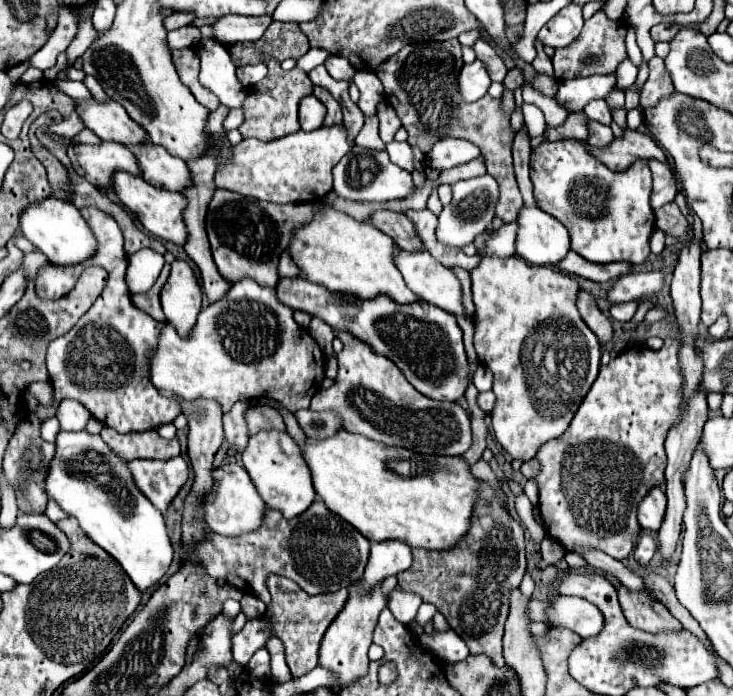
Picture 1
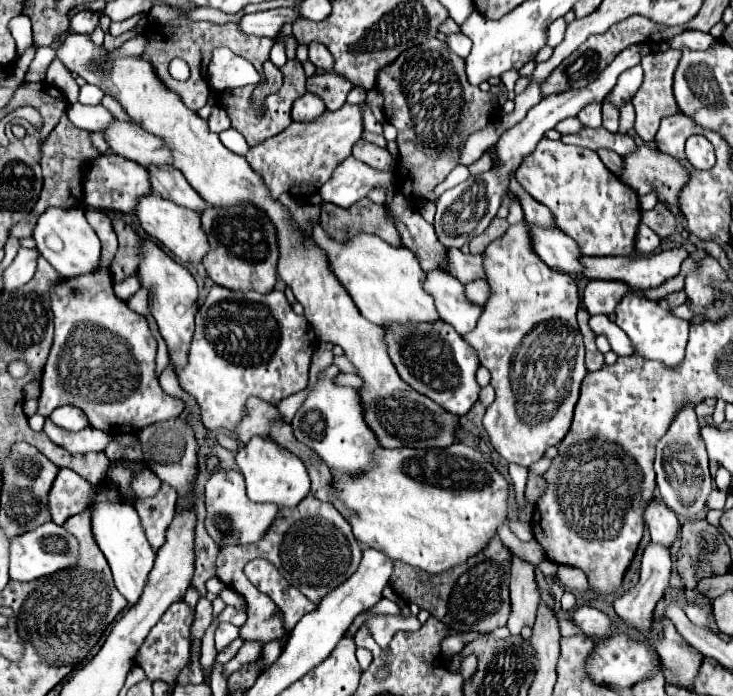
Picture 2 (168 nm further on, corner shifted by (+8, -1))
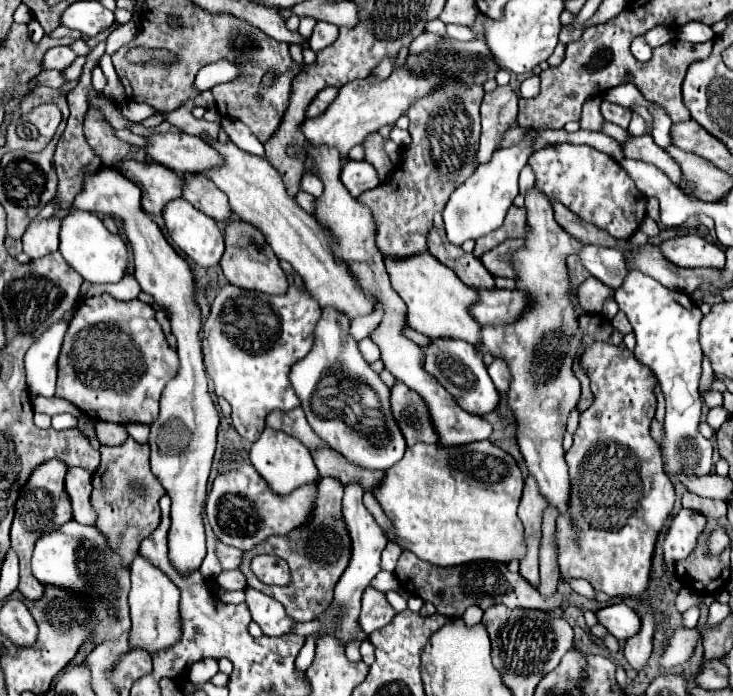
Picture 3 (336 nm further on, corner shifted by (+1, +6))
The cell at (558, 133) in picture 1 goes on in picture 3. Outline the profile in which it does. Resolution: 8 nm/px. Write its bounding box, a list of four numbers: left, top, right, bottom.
[621,134,681,184]

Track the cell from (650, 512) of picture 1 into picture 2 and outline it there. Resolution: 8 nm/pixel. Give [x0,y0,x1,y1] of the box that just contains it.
[644,501,680,549]

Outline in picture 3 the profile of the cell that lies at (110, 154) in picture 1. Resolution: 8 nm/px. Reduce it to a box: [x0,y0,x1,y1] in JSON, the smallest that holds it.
[117,160,183,214]

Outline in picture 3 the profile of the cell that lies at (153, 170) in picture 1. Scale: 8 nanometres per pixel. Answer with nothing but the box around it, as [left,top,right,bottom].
[183,174,231,220]

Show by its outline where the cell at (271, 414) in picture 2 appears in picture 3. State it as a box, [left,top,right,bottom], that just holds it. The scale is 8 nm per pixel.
[265,408,323,448]

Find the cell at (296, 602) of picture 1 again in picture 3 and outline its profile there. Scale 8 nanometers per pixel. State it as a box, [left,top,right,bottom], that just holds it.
[251,554,291,586]

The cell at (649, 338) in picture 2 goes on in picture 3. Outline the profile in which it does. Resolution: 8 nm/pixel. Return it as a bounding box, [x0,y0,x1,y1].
[615,270,713,478]

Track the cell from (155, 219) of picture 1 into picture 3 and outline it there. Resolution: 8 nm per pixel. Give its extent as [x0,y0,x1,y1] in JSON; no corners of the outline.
[163,198,223,268]

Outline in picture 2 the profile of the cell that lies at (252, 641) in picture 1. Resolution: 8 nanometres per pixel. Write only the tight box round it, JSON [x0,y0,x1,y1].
[216,493,362,643]

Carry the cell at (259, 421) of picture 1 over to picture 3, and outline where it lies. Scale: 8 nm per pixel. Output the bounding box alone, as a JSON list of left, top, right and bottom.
[311,446,383,492]

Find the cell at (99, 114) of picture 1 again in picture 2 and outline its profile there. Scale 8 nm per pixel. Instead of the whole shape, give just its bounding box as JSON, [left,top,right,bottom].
[104,121,172,167]

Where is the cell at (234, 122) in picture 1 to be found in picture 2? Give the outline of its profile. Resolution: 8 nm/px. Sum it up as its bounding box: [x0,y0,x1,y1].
[208,107,230,133]

